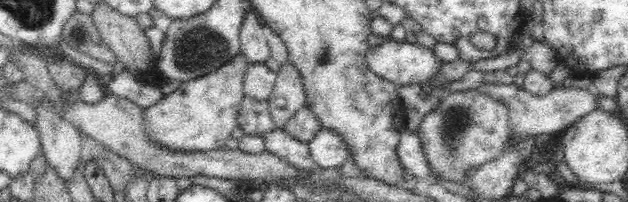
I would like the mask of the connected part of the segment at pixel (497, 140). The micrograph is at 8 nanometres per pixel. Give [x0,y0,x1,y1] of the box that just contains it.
[416,89,510,184]

